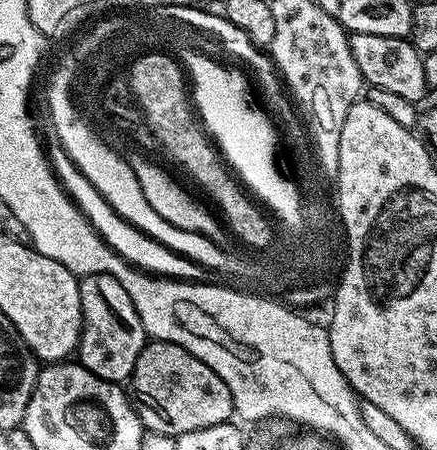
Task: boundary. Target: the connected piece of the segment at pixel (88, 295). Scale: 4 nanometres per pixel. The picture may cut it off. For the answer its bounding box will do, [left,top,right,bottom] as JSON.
[77,273,148,383]

